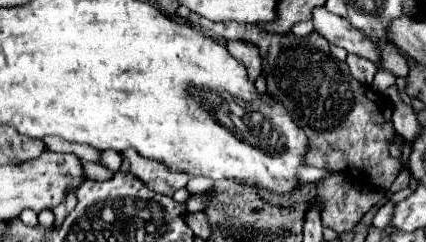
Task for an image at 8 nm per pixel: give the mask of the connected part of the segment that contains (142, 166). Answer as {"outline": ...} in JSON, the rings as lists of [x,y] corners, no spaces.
{"outline":[[[124,150],[124,152],[120,152],[120,156],[124,160],[128,160],[130,172],[136,178],[140,178],[156,194],[172,196],[176,190],[186,186],[188,178],[184,178],[184,174],[172,174],[170,170],[164,170],[164,166],[160,166],[160,162],[140,158],[140,154],[136,154],[134,150]]]}

